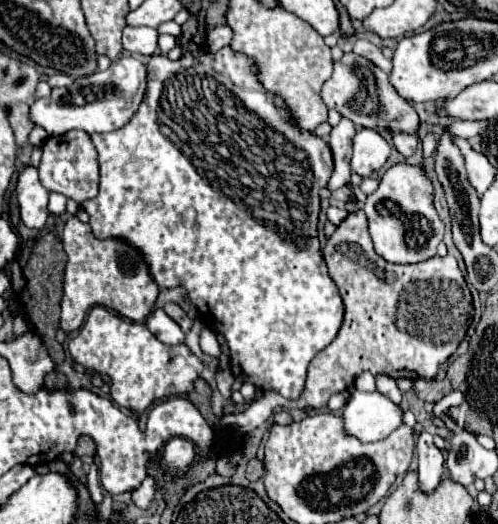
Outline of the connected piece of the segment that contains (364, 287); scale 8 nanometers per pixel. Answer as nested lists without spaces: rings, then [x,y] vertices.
[[[357,210],[349,214],[337,226],[333,238],[327,240],[323,258],[345,304],[345,316],[337,338],[311,360],[303,394],[297,400],[281,400],[277,392],[265,392],[263,398],[249,404],[245,412],[223,416],[223,428],[247,434],[265,424],[277,406],[285,410],[307,406],[317,410],[327,408],[329,396],[349,388],[363,370],[369,370],[373,376],[385,374],[395,380],[435,378],[439,366],[465,338],[473,320],[473,300],[457,260],[451,254],[405,266],[389,264],[373,250],[367,216],[363,210]]]

